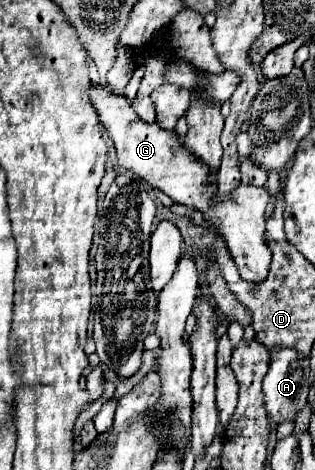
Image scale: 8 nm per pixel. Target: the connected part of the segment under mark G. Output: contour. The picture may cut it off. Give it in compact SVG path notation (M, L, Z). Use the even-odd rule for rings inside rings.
M91 87L91 101L101 117L103 127L115 143L119 165L131 171L133 175L145 179L151 187L161 189L175 203L201 211L213 233L219 233L223 237L229 255L239 269L241 279L249 283L265 281L271 265L271 251L263 241L265 209L269 203L267 189L239 185L235 187L235 191L231 191L227 199L221 201L217 195L215 175L211 175L211 169L183 147L183 141L177 137L175 131L165 131L159 127L159 123L143 123L135 115L129 101L125 97L113 95L107 87Z

